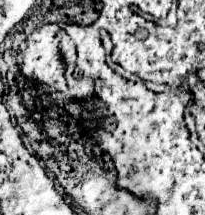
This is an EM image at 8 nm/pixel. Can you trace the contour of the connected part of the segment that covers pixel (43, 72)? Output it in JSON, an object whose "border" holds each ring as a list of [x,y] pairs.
{"border":[[[46,24],[39,31],[34,30],[26,44],[28,46],[20,52],[24,74],[35,76],[35,80],[48,86],[68,86],[60,60],[57,24]]]}

